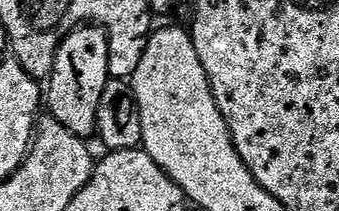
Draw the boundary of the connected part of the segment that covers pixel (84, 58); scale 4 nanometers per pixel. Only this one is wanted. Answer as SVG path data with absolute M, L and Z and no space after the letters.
M87 24L73 30L60 44L54 57L54 67L44 90L44 102L49 117L60 120L68 132L90 140L98 129L100 100L107 97L106 82L110 77L110 41L100 26Z

